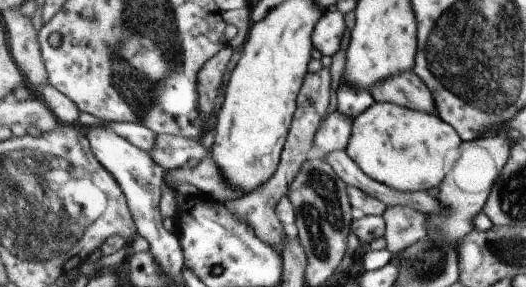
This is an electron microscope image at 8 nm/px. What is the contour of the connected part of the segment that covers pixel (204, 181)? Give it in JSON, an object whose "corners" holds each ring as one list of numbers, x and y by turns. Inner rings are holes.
{"corners":[[211,156,206,157,194,168,189,166,171,169,166,172,163,198,161,201,161,214,163,218,169,218,173,213,172,196,176,195,176,188,187,182,211,198,220,201,231,201,242,197,243,192,237,192,237,188,229,188,229,182,219,172,219,166]]}

